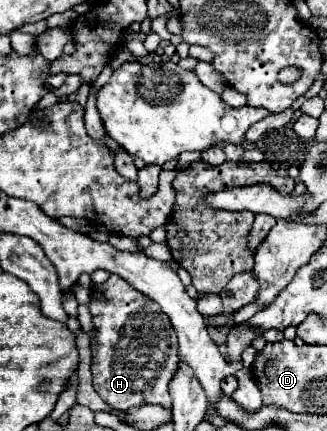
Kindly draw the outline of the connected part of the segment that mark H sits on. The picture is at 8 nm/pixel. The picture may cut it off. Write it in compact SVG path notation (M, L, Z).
M110 277L106 283L94 289L98 297L90 299L90 315L94 325L94 339L92 339L92 375L94 375L94 389L96 393L116 411L126 411L134 405L148 405L158 403L162 407L172 407L172 399L168 395L168 383L178 367L178 341L176 333L170 325L170 319L148 299L140 295L136 289L128 287L124 279Z

